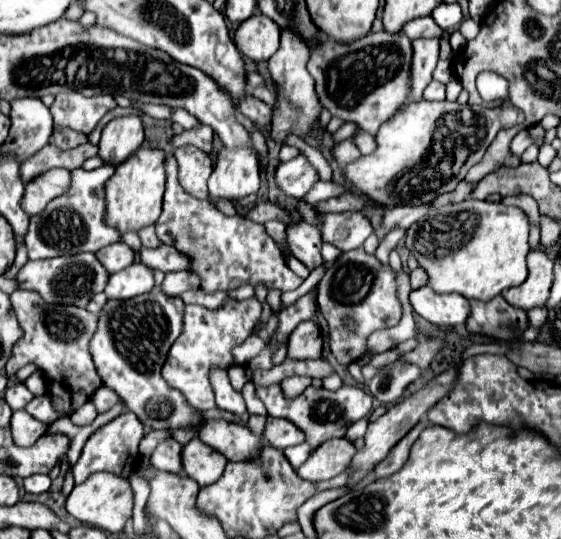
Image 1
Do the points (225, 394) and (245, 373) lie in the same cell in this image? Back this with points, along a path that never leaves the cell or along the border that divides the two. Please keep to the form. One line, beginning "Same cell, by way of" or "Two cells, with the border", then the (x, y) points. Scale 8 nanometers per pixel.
Two cells, with the border (228, 371), (231, 386), (237, 392), (241, 392)

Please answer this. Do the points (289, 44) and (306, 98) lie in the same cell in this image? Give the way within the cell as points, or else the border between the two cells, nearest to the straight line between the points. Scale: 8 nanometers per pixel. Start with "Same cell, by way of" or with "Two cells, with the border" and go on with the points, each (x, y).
Same cell, by way of (298, 71)

